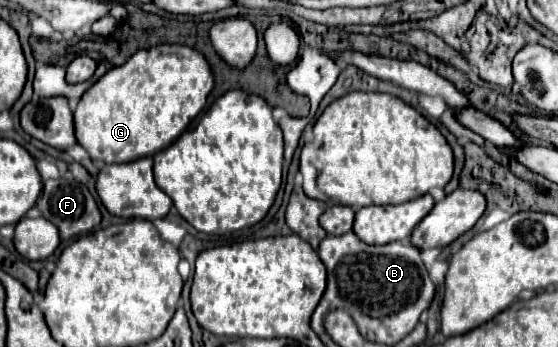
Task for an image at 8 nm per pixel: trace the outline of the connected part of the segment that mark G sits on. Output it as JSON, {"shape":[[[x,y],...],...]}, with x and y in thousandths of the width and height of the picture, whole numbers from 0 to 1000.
{"shape":[[[283,127],[265,144],[244,150],[219,190],[201,196],[168,242],[133,317],[133,369],[136,403],[158,432],[165,461],[186,473],[240,467],[258,450],[280,450],[297,432],[337,363],[341,352],[369,311],[369,288],[384,254],[380,190],[362,150],[326,127]]]}

